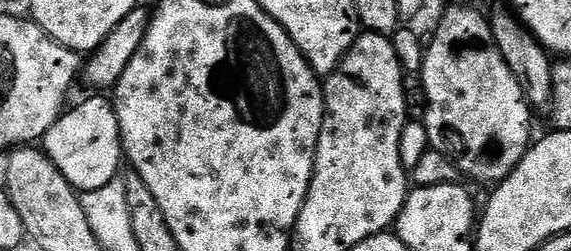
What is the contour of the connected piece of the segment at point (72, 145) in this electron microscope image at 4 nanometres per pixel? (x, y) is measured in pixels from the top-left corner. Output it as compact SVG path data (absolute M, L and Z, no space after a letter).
M96 95L67 109L42 139L43 151L79 193L100 189L114 180L124 156L113 103L107 97L100 97L103 95Z

